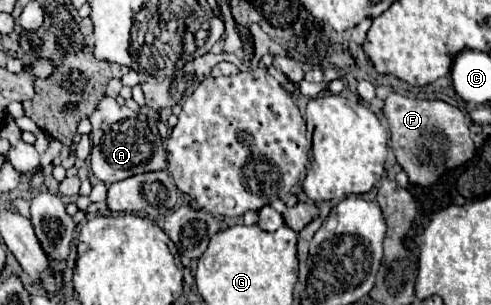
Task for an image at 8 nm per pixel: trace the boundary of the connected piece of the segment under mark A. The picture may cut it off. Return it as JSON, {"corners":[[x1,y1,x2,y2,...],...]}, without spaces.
{"corners":[[103,95,103,99,99,101,95,113,89,117,89,121,93,125,93,131,91,131,91,143,93,143,93,149,91,149,91,169,93,169,93,175,99,181,111,185,111,183,123,181,123,179,139,175,139,173,151,173,151,171,163,171,163,169,167,169,165,145,163,145,163,139,159,135,155,119,147,117,141,111,135,113,127,105,119,105,113,97]]}

